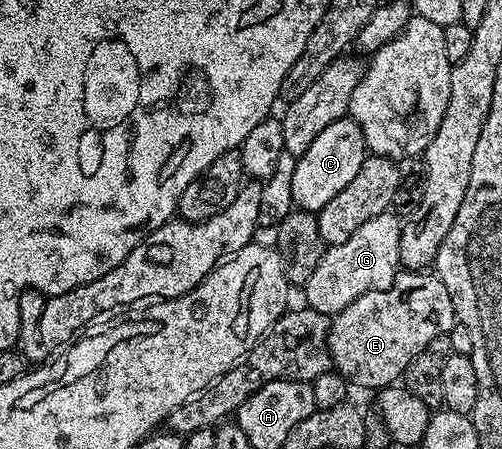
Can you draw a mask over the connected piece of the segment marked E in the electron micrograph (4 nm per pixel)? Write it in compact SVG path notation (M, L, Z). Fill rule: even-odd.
M401 270L387 290L371 290L329 321L329 359L350 385L380 390L396 385L407 366L420 352L426 351L437 335L448 334L455 326L451 294L435 274L425 270Z

